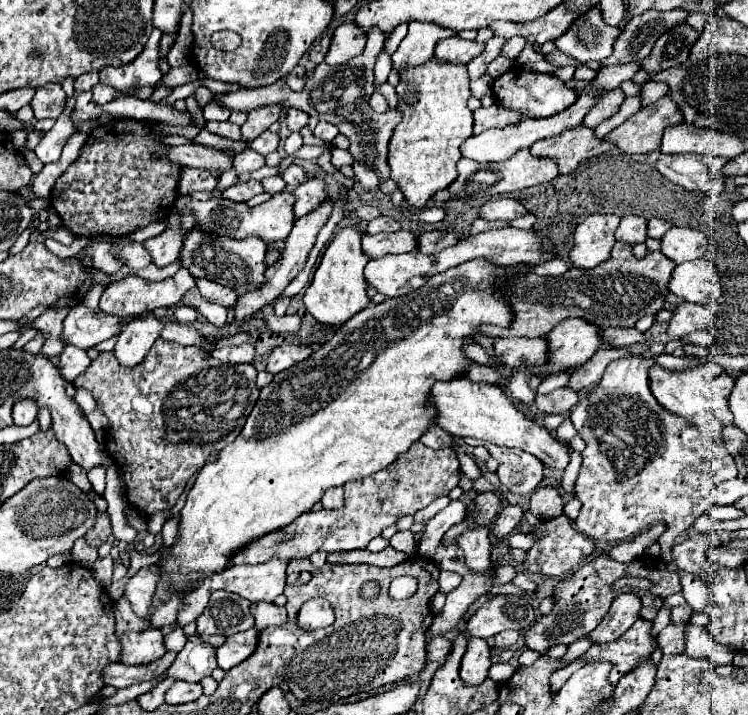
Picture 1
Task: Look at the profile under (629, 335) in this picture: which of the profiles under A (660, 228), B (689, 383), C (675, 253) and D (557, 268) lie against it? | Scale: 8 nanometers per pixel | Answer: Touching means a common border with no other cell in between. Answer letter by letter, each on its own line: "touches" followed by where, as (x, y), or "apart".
A: apart
B: apart
C: apart
D: apart

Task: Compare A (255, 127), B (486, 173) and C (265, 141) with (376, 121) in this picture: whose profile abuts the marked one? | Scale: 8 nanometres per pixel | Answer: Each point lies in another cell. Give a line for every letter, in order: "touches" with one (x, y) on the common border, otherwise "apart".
A: touches (266, 105)
B: apart
C: apart

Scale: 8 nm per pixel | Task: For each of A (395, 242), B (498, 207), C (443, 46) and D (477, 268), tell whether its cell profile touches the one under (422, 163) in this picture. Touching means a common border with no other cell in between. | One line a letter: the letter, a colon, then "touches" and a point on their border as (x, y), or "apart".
A: apart
B: apart
C: touches (448, 61)
D: apart

